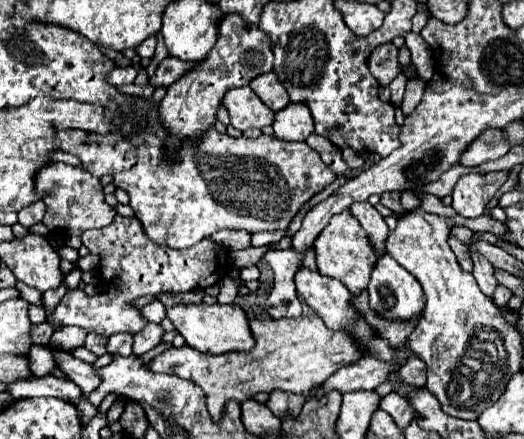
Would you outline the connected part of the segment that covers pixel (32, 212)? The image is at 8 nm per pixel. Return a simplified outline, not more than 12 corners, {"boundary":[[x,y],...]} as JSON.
{"boundary":[[42,200],[22,208],[18,222],[24,228],[42,222],[46,204]]}

